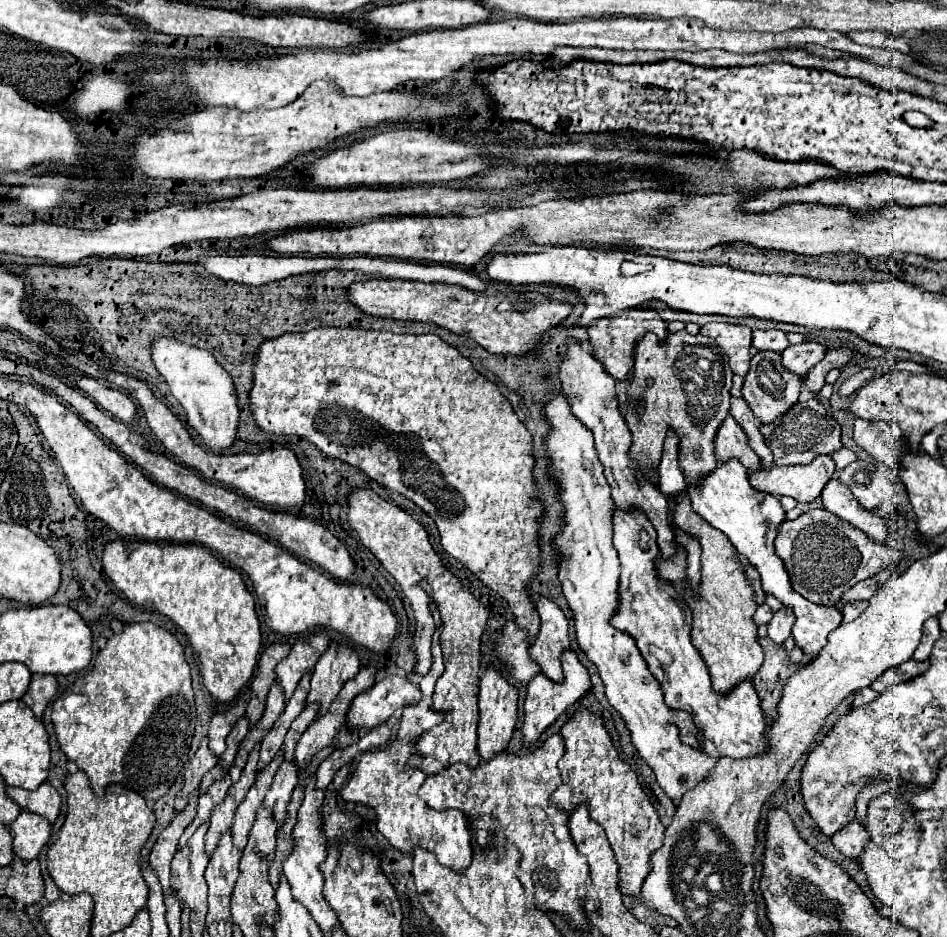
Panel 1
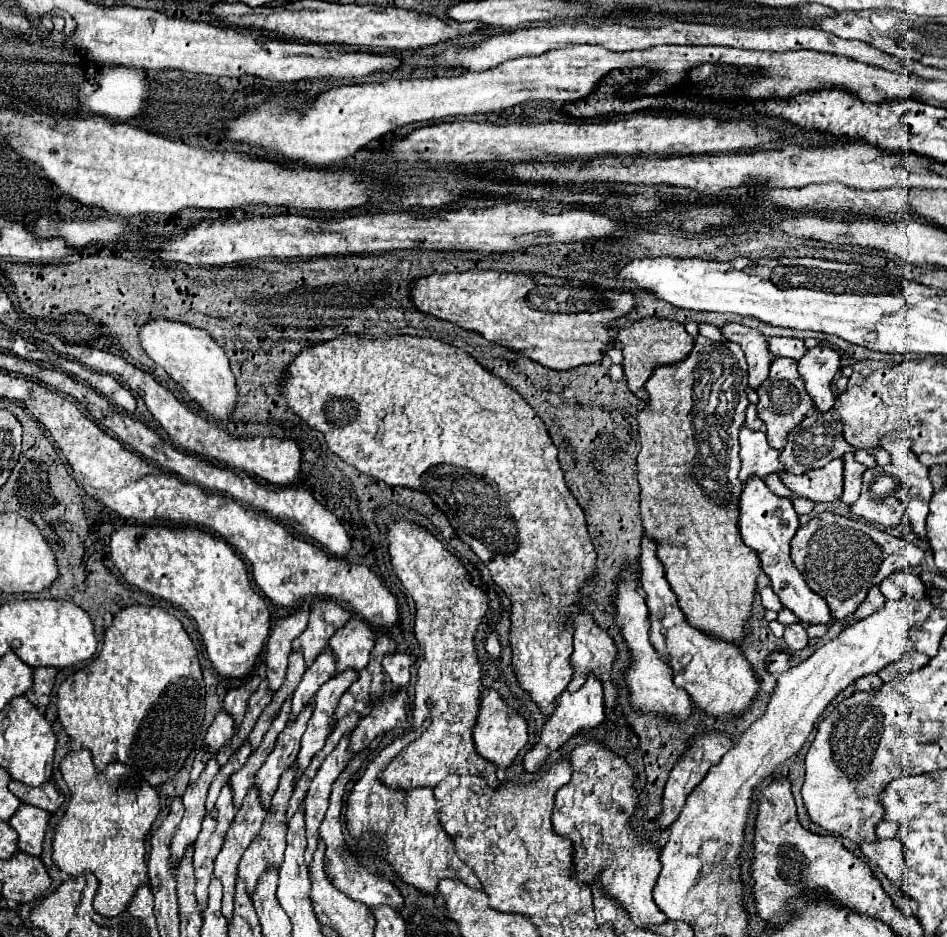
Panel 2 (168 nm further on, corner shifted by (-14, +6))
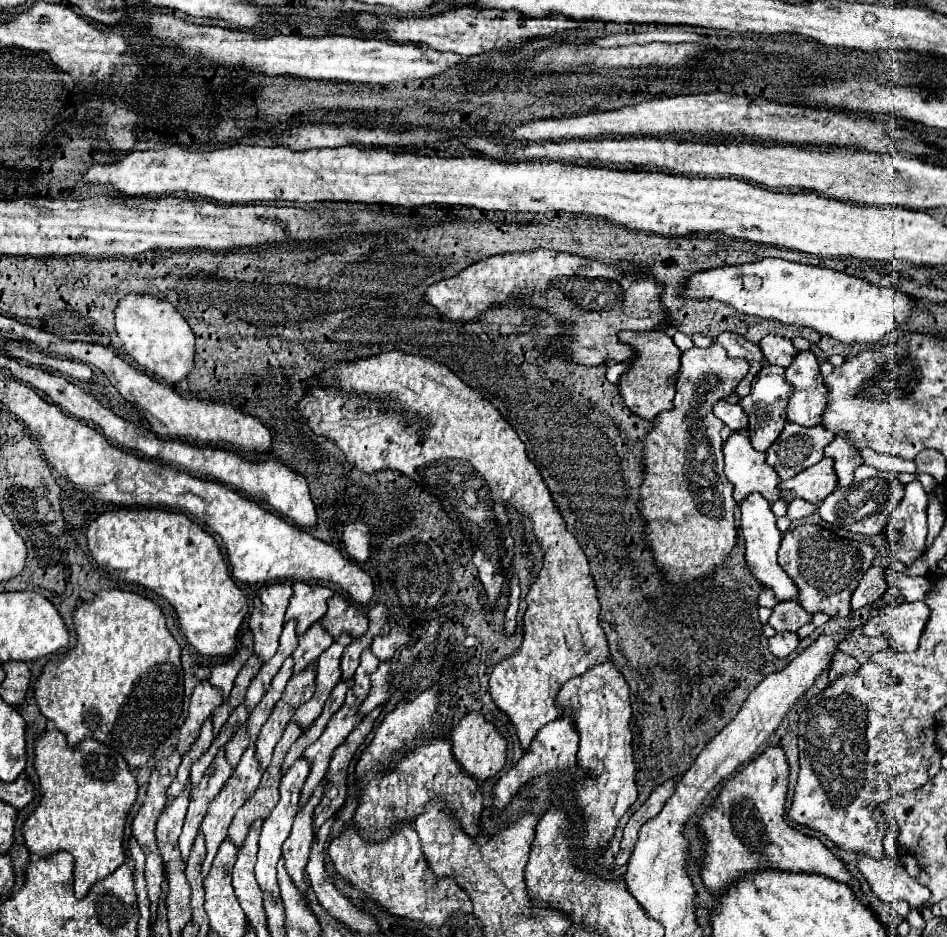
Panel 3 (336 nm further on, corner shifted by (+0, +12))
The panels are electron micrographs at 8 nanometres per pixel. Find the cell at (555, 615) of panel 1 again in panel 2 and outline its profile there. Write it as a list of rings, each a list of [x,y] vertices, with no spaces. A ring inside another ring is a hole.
[[[578,611],[578,613],[570,613],[570,617],[566,619],[566,625],[574,629],[574,653],[572,653],[572,669],[574,669],[574,675],[572,675],[572,681],[568,685],[568,691],[576,691],[584,685],[586,681],[586,675],[590,671],[596,673],[596,677],[602,681],[604,685],[604,705],[606,705],[606,715],[612,717],[612,709],[616,707],[616,695],[618,695],[618,689],[616,685],[610,681],[610,675],[612,675],[612,661],[614,661],[614,655],[616,655],[616,647],[612,643],[612,639],[606,635],[606,631],[602,631],[590,615]]]

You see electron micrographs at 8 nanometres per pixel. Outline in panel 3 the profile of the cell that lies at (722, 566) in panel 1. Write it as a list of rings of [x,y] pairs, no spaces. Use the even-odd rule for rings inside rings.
[[[712,343],[708,349],[692,347],[682,355],[682,371],[676,385],[674,409],[662,411],[654,419],[654,429],[644,439],[644,465],[646,477],[640,487],[642,499],[638,503],[642,517],[646,519],[646,541],[652,547],[654,559],[660,569],[666,573],[668,583],[680,583],[688,579],[696,579],[698,575],[706,575],[720,567],[730,549],[736,543],[736,523],[734,523],[734,505],[732,499],[732,483],[728,483],[724,475],[724,459],[722,459],[722,437],[720,431],[724,423],[712,415],[712,407],[716,401],[724,399],[740,379],[748,373],[746,359],[730,359],[722,345]]]

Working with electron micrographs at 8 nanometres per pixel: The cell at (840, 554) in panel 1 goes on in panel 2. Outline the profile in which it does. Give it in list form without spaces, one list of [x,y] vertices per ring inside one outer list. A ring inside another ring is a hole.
[[[820,513],[806,525],[800,525],[792,543],[792,561],[804,575],[814,593],[826,599],[836,619],[856,611],[870,587],[900,569],[914,569],[926,557],[926,549],[902,537],[894,537],[862,519],[850,519],[836,513]]]

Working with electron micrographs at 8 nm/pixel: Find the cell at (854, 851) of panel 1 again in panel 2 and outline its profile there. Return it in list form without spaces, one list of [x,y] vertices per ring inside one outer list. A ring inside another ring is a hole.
[[[876,839],[872,843],[862,843],[860,851],[882,869],[882,873],[894,883],[894,887],[902,887],[906,861],[900,839]]]

